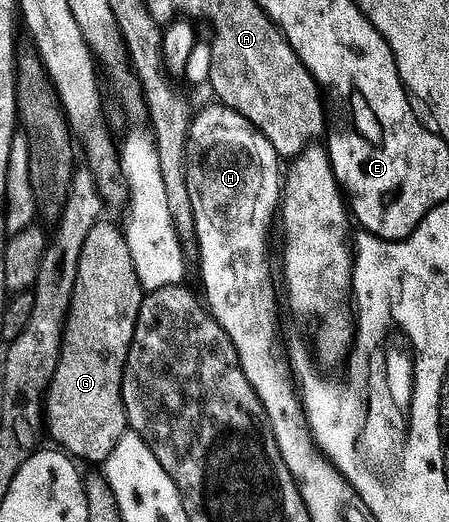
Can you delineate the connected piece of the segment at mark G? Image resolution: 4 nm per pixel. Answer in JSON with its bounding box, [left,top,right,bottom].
[43,221,146,465]

